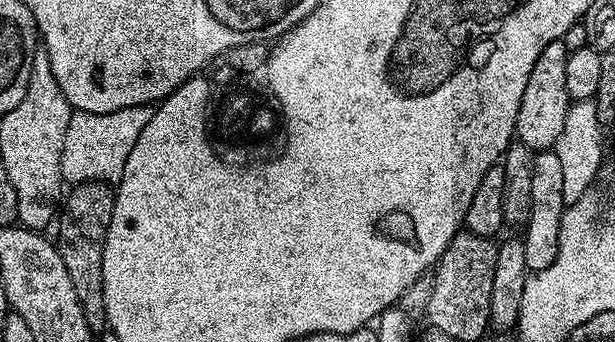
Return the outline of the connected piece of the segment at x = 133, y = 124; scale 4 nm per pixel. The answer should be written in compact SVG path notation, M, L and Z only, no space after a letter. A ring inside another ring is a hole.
M140 104L127 106L123 110L115 110L111 114L91 114L78 112L71 114L71 122L67 122L67 134L63 138L61 151L61 179L66 185L85 184L88 180L104 180L113 186L123 174L123 166L127 166L127 157L143 134L143 126L151 122L154 105Z

